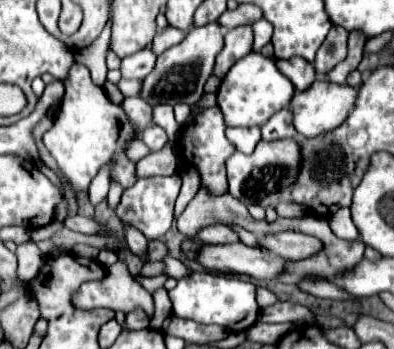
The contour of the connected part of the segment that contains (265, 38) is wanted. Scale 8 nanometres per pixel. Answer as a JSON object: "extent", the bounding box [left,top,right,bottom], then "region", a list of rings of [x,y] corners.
{"extent":[251,18,271,50],"region":[[[261,18],[261,20],[257,20],[257,22],[253,22],[251,24],[251,28],[253,28],[253,50],[261,50],[265,44],[269,44],[271,42],[271,24],[265,20],[265,18]]]}

